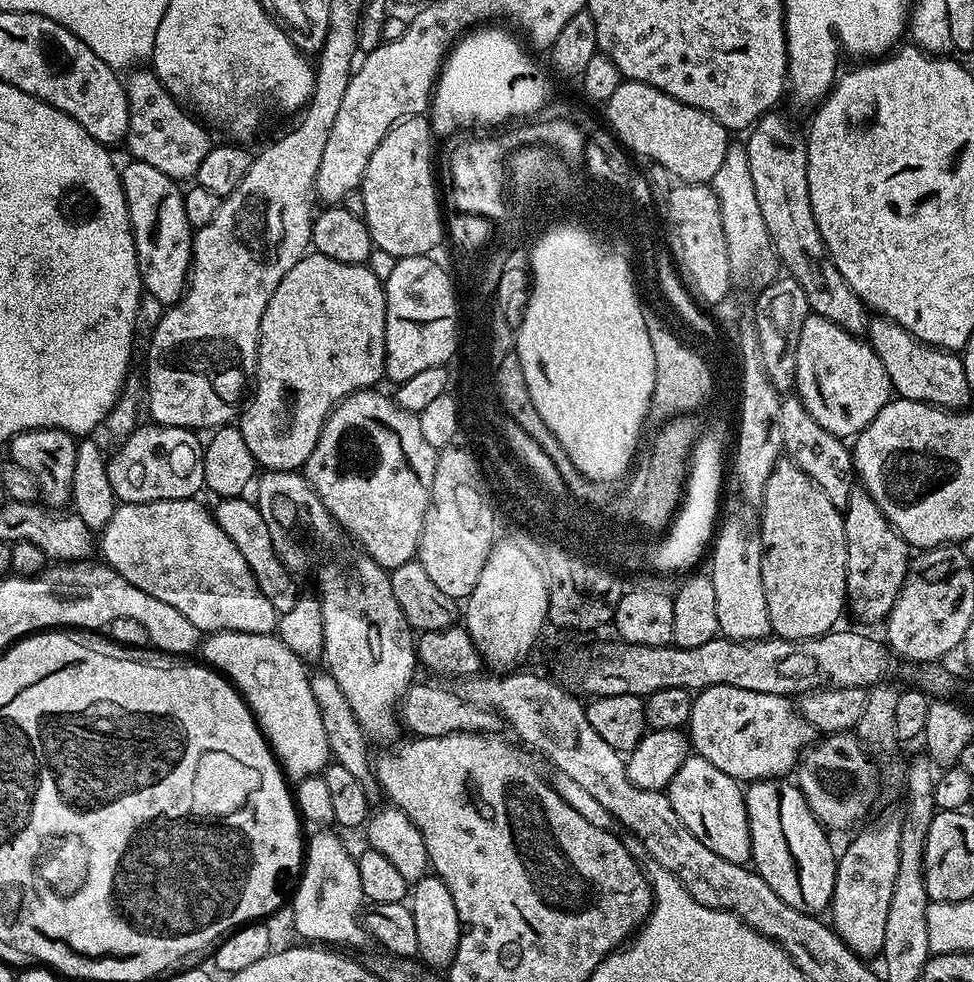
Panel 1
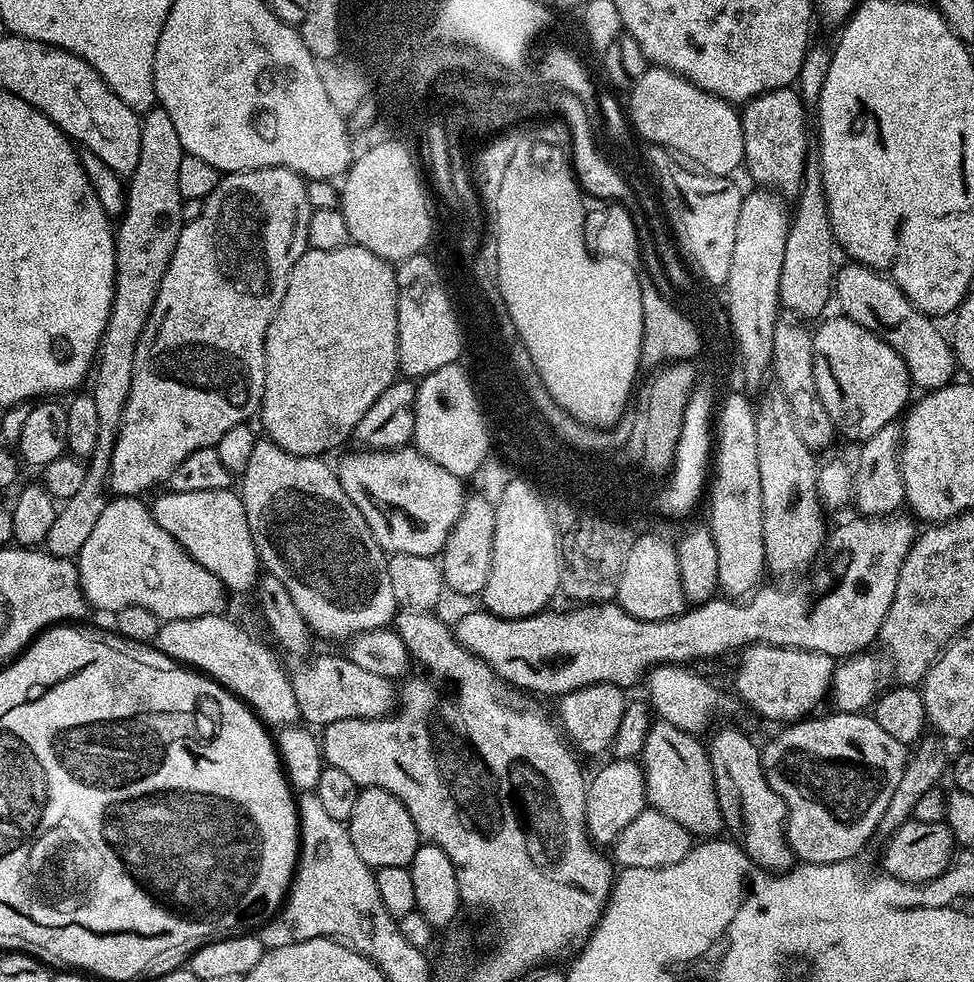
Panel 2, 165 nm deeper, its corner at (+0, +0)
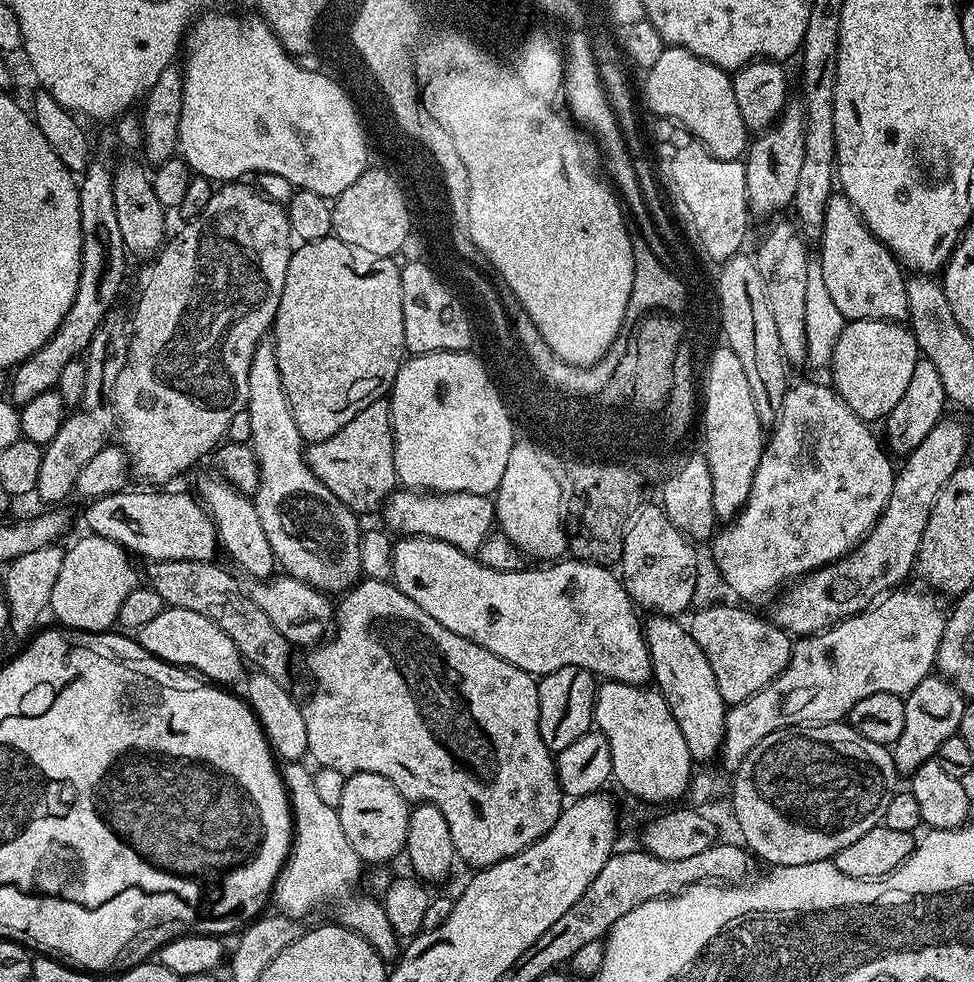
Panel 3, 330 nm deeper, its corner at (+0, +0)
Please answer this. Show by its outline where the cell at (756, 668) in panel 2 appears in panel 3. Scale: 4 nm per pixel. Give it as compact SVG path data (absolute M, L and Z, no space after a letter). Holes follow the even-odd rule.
M712 604L709 608L700 609L697 607L687 617L689 620L686 620L688 633L694 642L698 642L698 646L702 646L702 654L706 654L710 670L714 670L718 694L722 694L728 706L741 704L774 682L791 662L794 647L793 637L771 619L768 621L760 616L751 616L747 607L732 604Z

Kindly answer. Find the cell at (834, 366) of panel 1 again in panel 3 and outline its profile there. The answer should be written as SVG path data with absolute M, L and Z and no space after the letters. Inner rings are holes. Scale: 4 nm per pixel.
M853 320L840 330L840 341L832 346L831 387L837 396L865 422L883 421L898 406L914 366L922 359L912 329L894 320Z

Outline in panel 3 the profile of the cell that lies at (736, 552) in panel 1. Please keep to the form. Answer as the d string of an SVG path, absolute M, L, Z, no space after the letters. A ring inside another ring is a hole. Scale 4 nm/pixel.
M720 346L720 349L714 352L711 353L712 361L708 364L708 381L702 384L705 448L703 451L706 453L710 466L710 478L714 482L714 510L717 521L728 522L744 507L746 498L750 494L750 486L754 482L758 462L764 453L766 428L758 418L758 410L754 410L754 397L750 395L750 382L746 382L746 370L742 370L742 362L738 362L738 354L734 354L727 346Z

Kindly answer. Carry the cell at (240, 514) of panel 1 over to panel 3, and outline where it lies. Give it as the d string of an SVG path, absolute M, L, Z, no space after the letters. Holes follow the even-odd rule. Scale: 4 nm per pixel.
M154 490L158 492L128 491L113 492L111 496L101 496L89 503L92 505L84 512L84 524L88 527L85 529L91 535L112 540L131 553L137 552L138 555L145 556L148 562L161 560L211 561L215 557L216 550L218 552L216 525L213 524L212 517L205 512L204 505L195 495L189 494L187 496L184 492L164 492L168 490Z

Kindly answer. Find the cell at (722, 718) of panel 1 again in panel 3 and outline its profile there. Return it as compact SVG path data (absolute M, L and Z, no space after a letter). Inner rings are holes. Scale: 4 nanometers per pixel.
M406 536L392 545L390 580L399 592L406 594L406 598L422 606L430 618L442 622L446 630L474 642L534 677L562 670L562 666L578 666L604 680L647 685L652 663L644 641L642 620L636 617L637 609L628 597L621 577L611 567L585 562L580 558L568 559L561 559L548 567L532 566L536 568L529 572L499 572L453 544L432 540L428 536Z

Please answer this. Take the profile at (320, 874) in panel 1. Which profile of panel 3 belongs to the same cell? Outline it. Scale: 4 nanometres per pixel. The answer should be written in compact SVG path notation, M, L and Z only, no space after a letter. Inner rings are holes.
M288 762L282 768L282 779L294 817L294 837L289 857L279 878L274 881L274 901L280 907L277 909L285 916L301 918L328 904L336 906L339 923L366 938L385 960L393 959L398 952L396 931L390 926L383 905L358 892L362 861L343 833L337 809L326 806L317 795L313 769L306 765L304 762Z

